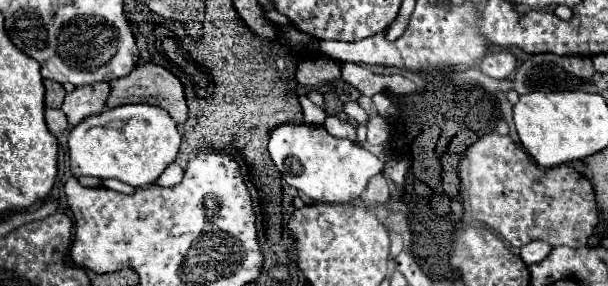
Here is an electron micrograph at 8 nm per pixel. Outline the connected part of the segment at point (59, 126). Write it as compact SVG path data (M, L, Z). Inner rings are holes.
M46 109L46 125L48 125L48 129L50 129L54 135L62 133L64 129L68 129L66 115L64 115L60 109Z

